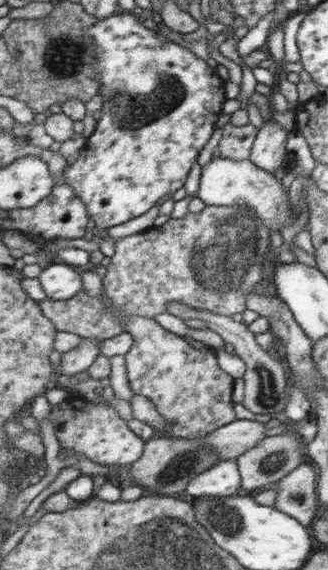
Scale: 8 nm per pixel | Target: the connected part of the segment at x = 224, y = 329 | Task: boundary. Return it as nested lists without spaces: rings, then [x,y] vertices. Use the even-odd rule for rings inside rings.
[[[174,302],[169,305],[168,313],[185,319],[199,319],[204,322],[206,327],[210,327],[219,334],[226,344],[232,344],[235,352],[244,359],[247,365],[246,375],[244,375],[244,399],[242,404],[246,409],[253,413],[274,416],[281,416],[284,411],[284,405],[288,403],[288,395],[284,393],[284,387],[289,384],[288,379],[284,377],[284,369],[278,363],[276,357],[262,350],[254,340],[254,333],[248,329],[246,323],[234,321],[231,316],[222,316],[209,313],[206,310],[194,310],[193,307],[186,306],[181,302]]]

